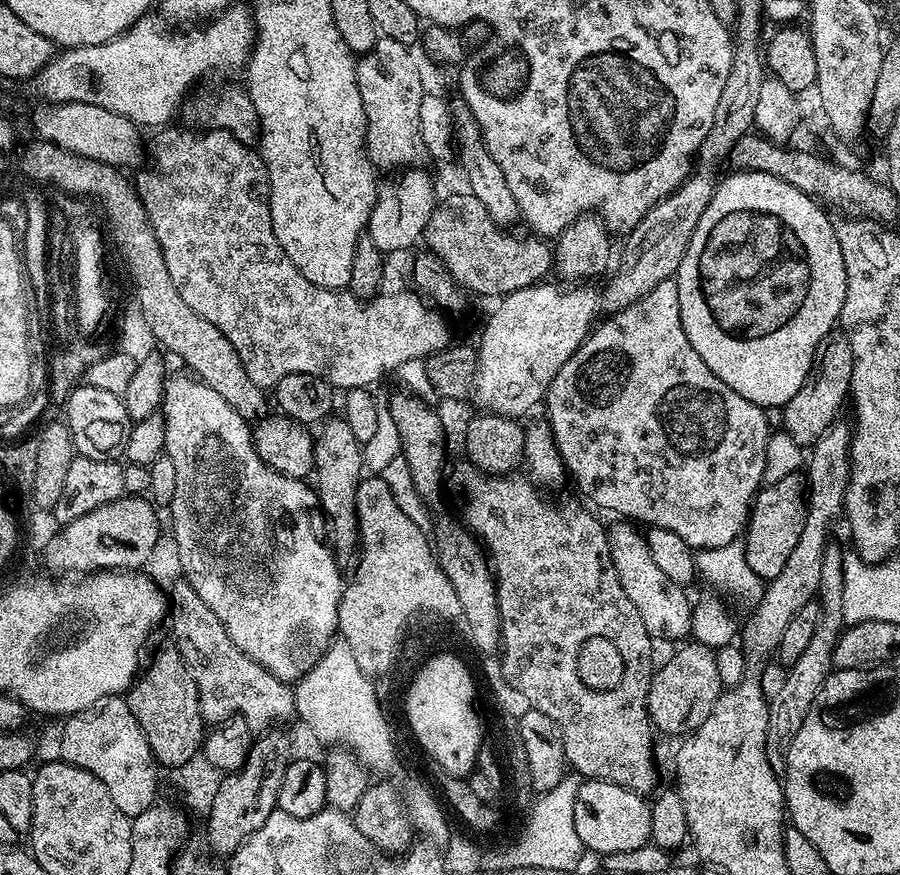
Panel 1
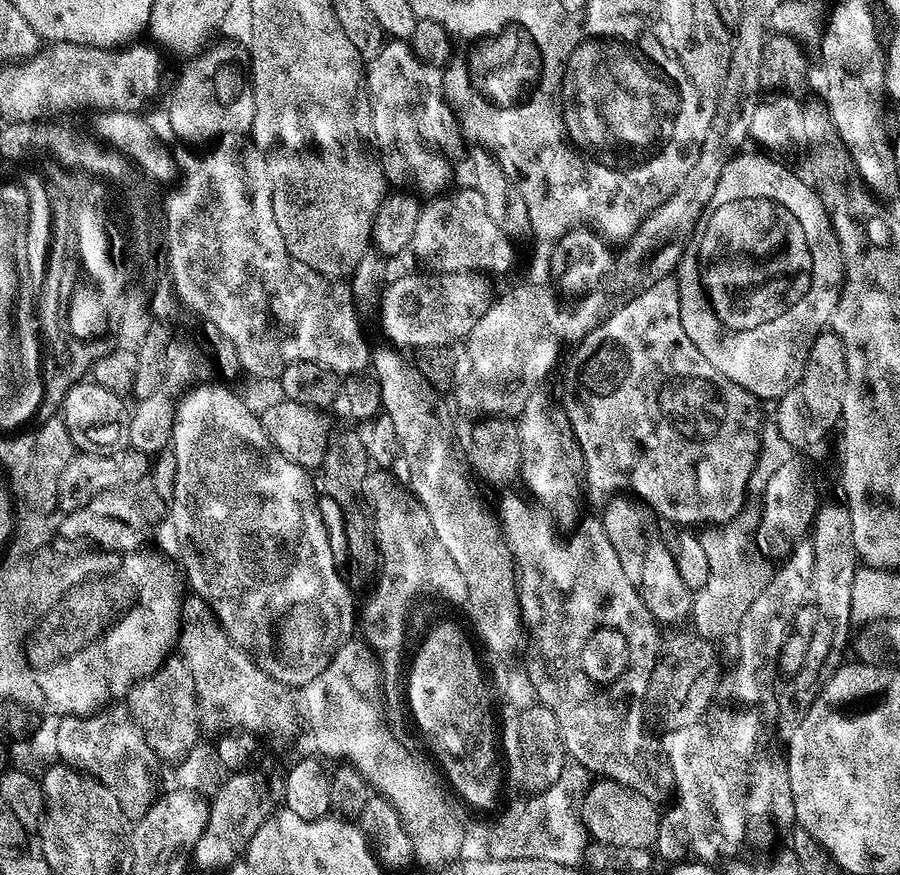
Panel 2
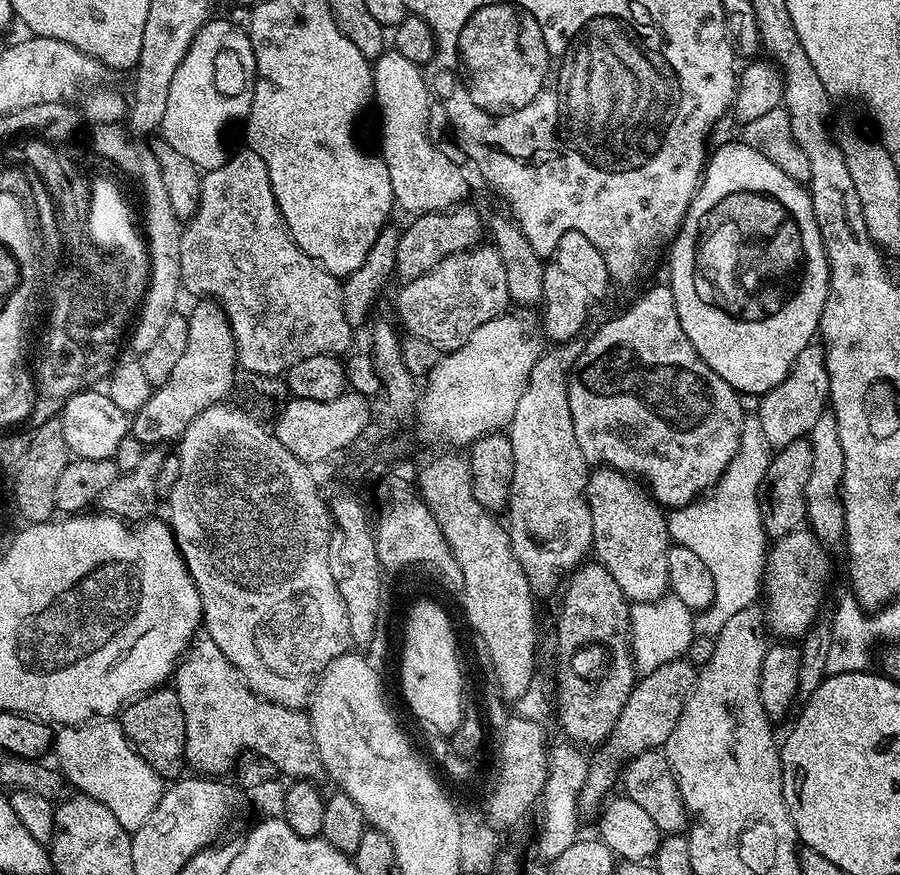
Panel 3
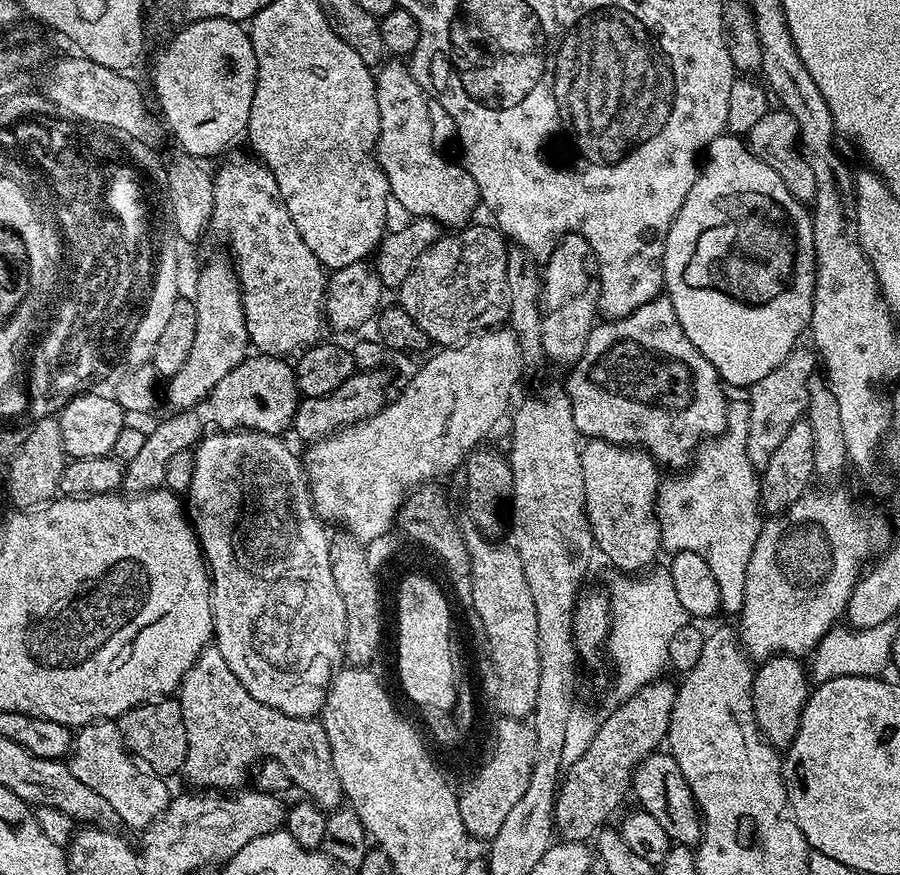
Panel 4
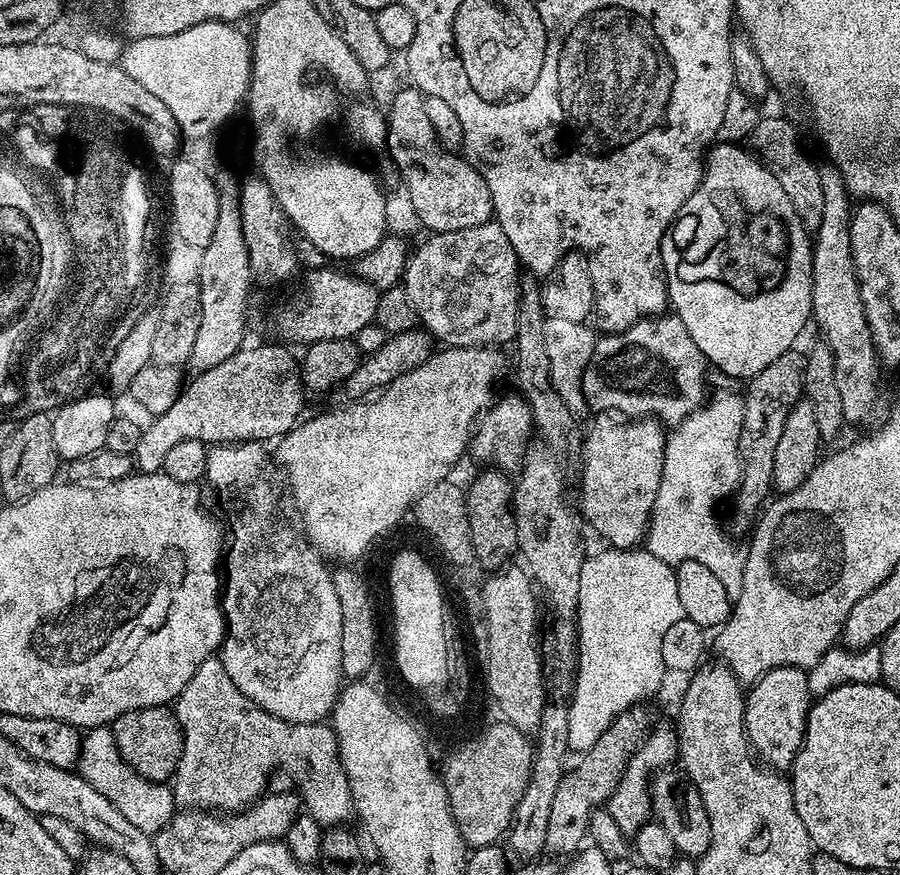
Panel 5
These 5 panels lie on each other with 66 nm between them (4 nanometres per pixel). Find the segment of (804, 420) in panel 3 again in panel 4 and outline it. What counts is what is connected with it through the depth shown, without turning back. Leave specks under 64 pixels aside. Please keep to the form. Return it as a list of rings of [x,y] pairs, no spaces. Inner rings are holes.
[[[797,346],[781,364],[766,378],[762,378],[750,389],[750,430],[748,431],[748,454],[757,470],[762,470],[770,462],[770,454],[782,446],[782,438],[790,431],[790,426],[798,422],[808,410],[808,380],[818,368],[818,356],[811,347]]]

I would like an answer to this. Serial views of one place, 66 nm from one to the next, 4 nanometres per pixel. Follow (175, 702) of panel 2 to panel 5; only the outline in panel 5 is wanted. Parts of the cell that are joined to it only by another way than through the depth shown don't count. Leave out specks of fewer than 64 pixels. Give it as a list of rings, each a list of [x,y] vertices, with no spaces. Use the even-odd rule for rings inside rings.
[[[171,707],[130,710],[112,721],[110,727],[122,758],[126,758],[128,765],[138,774],[142,774],[142,778],[153,780],[158,784],[173,779],[182,758],[183,730]]]

